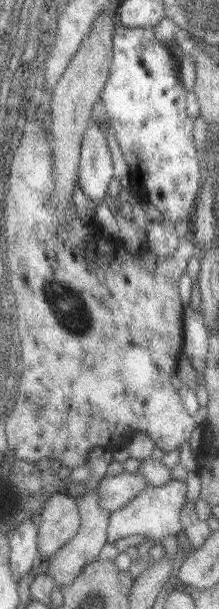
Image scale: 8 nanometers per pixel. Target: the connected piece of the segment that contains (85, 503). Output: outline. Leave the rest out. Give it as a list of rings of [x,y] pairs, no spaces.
[[[92,490],[88,494],[81,494],[80,502],[77,502],[78,515],[80,518],[79,528],[75,531],[75,534],[63,545],[55,555],[51,557],[42,568],[45,574],[48,574],[50,578],[54,579],[55,587],[59,588],[59,585],[71,584],[79,574],[83,571],[83,568],[93,561],[96,561],[99,550],[106,542],[106,530],[107,520],[110,512],[99,507],[98,492]]]

